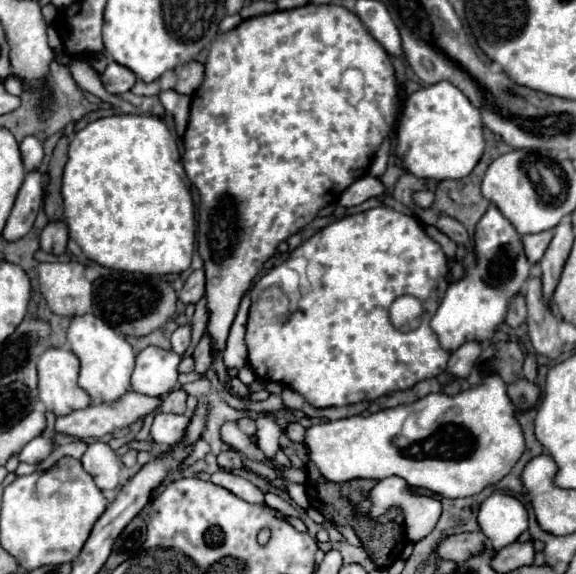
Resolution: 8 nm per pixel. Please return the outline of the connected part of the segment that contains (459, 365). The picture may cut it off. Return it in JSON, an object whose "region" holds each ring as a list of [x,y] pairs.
{"region":[[[466,341],[462,343],[450,357],[448,361],[448,373],[452,373],[454,377],[468,377],[470,369],[474,367],[478,355],[480,355],[482,345],[478,341]]]}

